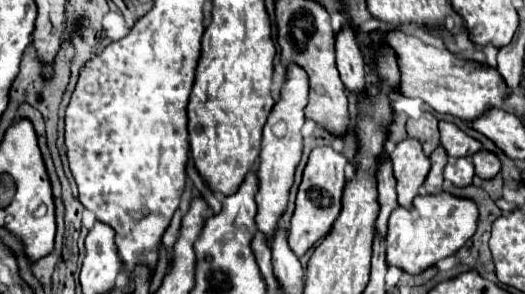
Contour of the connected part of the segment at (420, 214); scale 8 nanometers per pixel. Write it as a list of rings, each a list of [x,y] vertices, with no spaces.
[[[427,194],[413,200],[413,208],[397,208],[389,218],[389,232],[385,238],[385,260],[403,272],[415,276],[435,266],[439,260],[453,256],[477,228],[477,206],[471,200],[455,198],[451,194]]]

